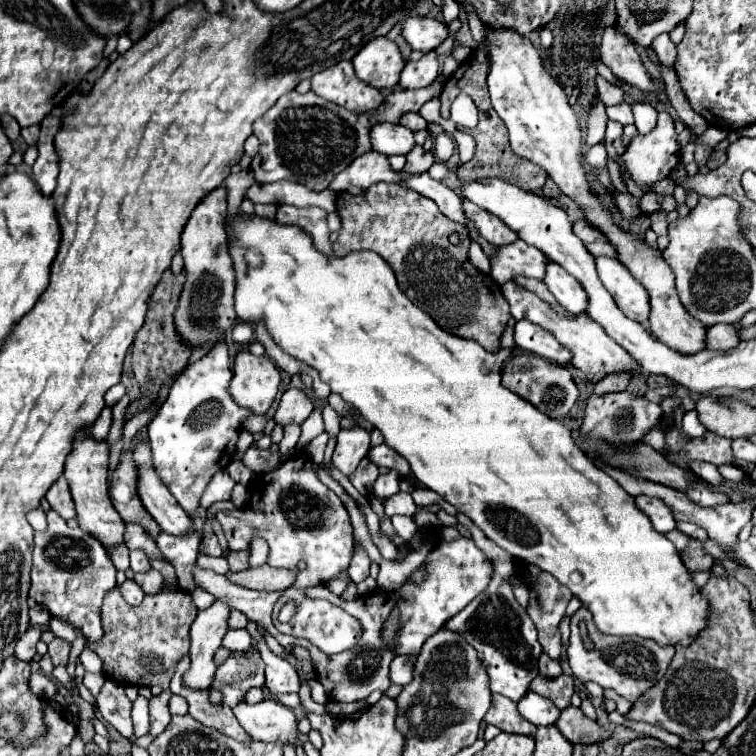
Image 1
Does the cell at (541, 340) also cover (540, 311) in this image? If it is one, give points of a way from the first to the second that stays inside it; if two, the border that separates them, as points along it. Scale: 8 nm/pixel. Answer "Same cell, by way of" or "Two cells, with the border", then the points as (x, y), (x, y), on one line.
Two cells, with the border (517, 321), (527, 319), (527, 321), (536, 323), (539, 327), (552, 333), (553, 337), (567, 351), (571, 352), (569, 366)

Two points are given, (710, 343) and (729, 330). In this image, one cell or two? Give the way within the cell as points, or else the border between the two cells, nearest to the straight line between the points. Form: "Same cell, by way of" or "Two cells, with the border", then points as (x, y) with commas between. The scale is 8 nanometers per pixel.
Same cell, by way of (716, 333)

